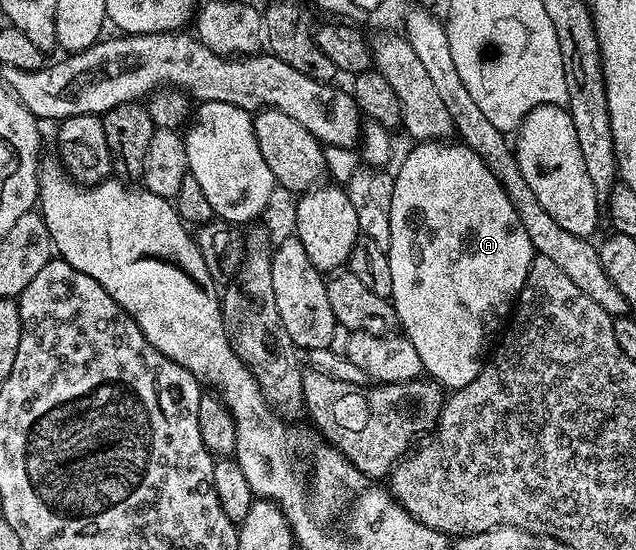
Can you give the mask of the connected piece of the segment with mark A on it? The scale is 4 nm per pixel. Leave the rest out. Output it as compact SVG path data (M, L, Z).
M453 140L422 141L420 144L414 145L414 150L402 160L401 167L398 168L397 174L395 173L393 178L391 236L387 243L387 253L391 264L391 301L393 307L397 309L397 321L400 329L403 331L404 337L408 338L409 343L415 348L415 352L419 352L419 360L424 373L432 381L450 391L463 389L467 384L471 384L471 380L475 380L479 376L495 339L502 333L507 319L515 309L517 299L521 297L521 290L531 272L535 253L528 230L524 228L523 220L516 211L516 204L508 198L504 185L497 178L495 172L472 148L454 142Z

